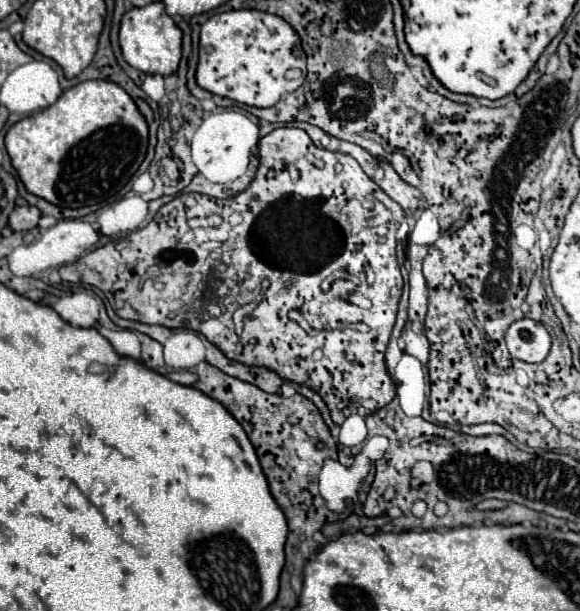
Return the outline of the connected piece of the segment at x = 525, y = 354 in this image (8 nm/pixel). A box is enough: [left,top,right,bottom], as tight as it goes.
[506,318,552,364]

